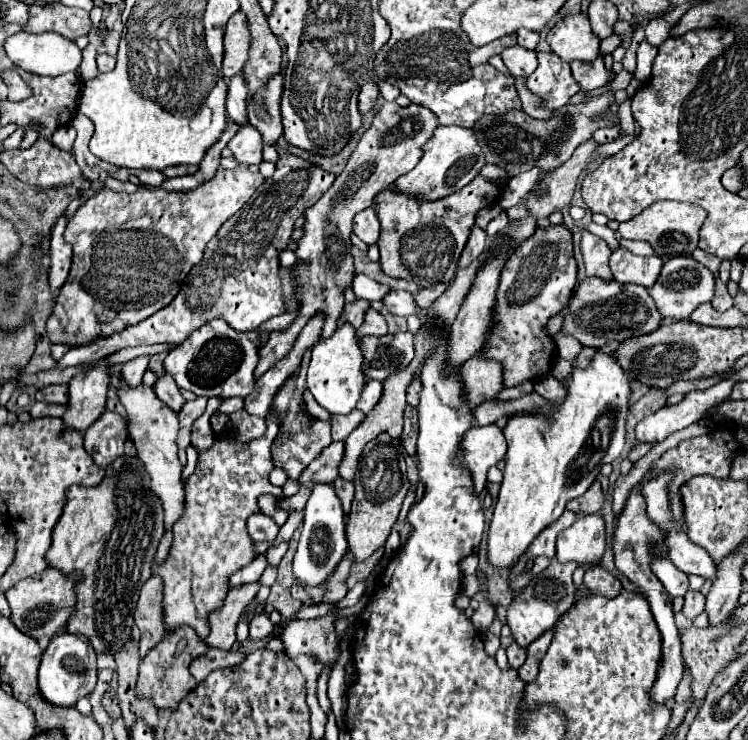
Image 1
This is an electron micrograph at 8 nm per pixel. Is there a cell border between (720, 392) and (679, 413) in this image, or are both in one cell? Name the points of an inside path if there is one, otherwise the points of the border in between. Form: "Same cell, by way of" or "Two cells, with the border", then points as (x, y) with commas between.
Same cell, by way of (711, 397)

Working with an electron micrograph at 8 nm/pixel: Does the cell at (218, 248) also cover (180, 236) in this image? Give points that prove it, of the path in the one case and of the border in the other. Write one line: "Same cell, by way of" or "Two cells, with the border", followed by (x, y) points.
Two cells, with the border (178, 293), (190, 270), (203, 260), (204, 250), (208, 242), (216, 237), (222, 224), (225, 224), (238, 210), (241, 210), (248, 203)

